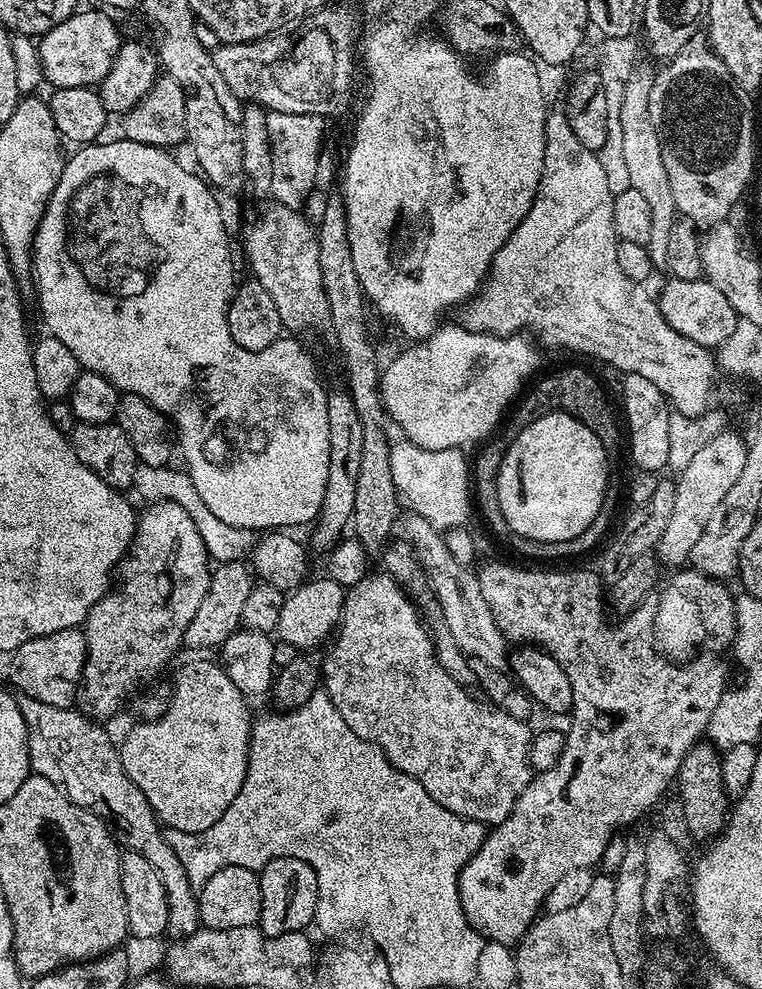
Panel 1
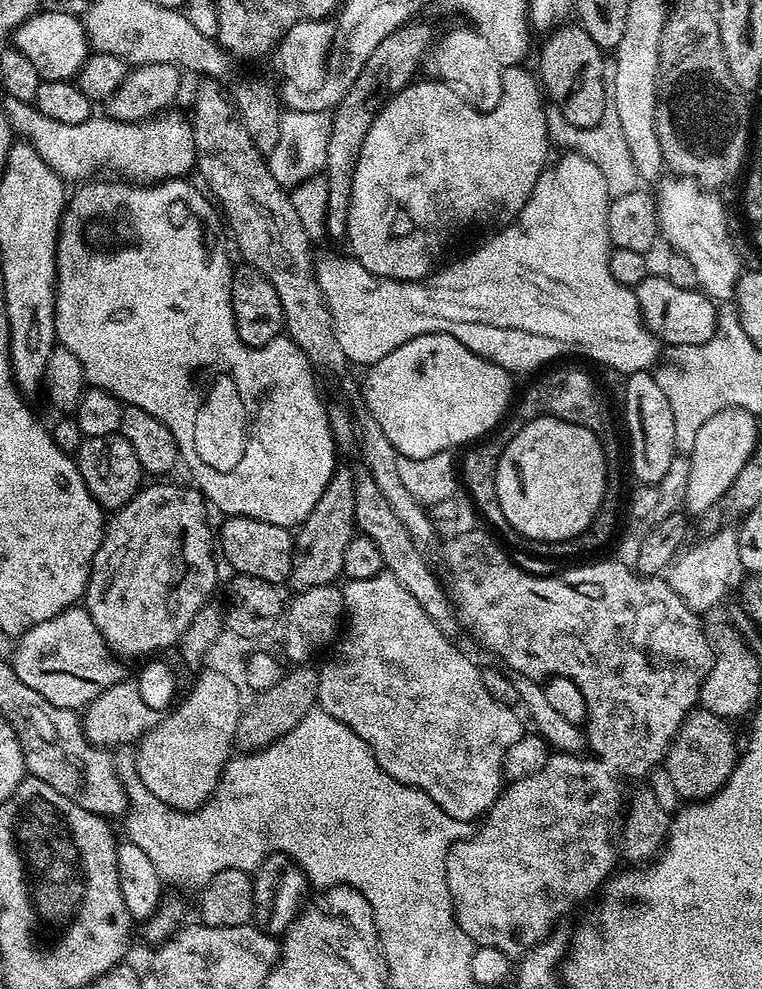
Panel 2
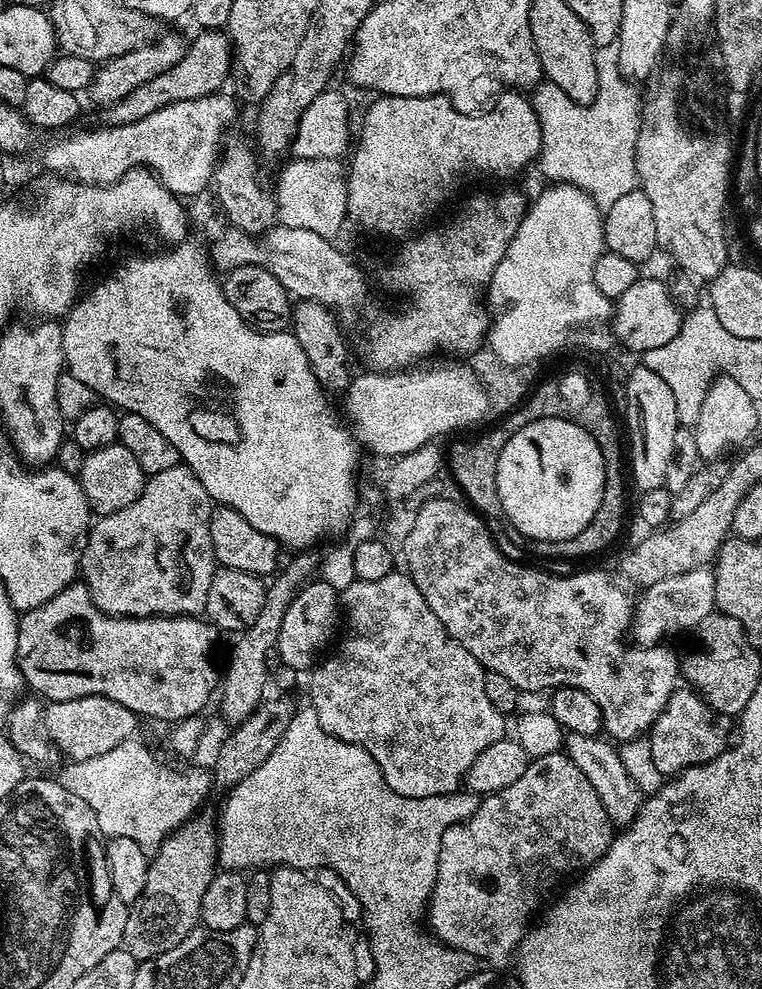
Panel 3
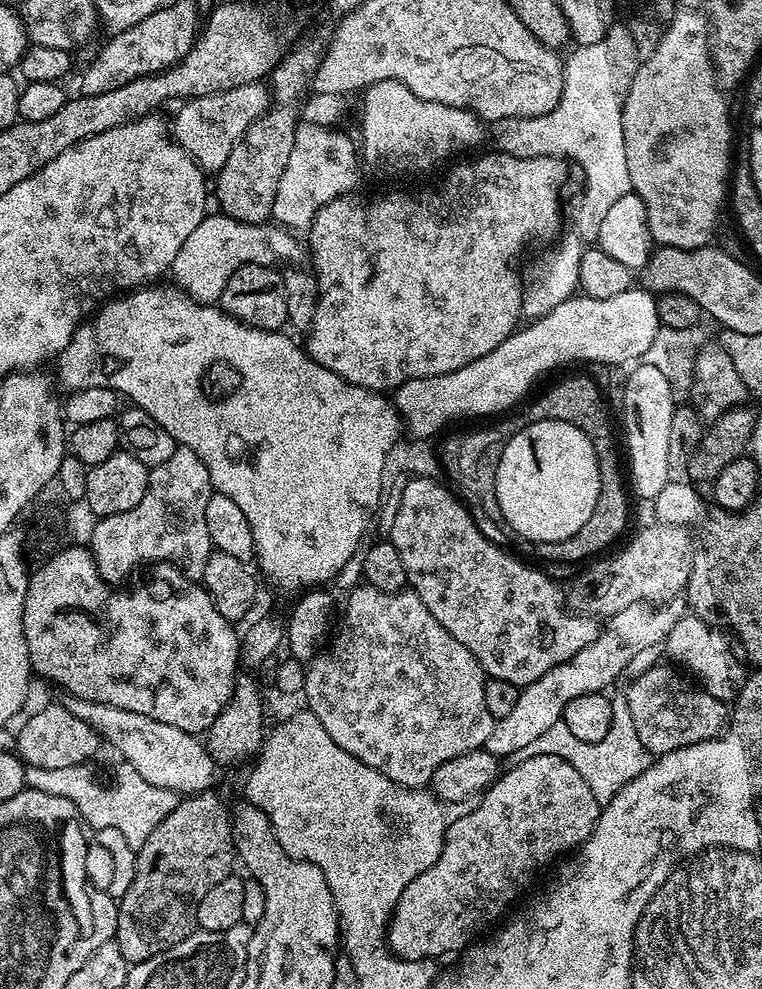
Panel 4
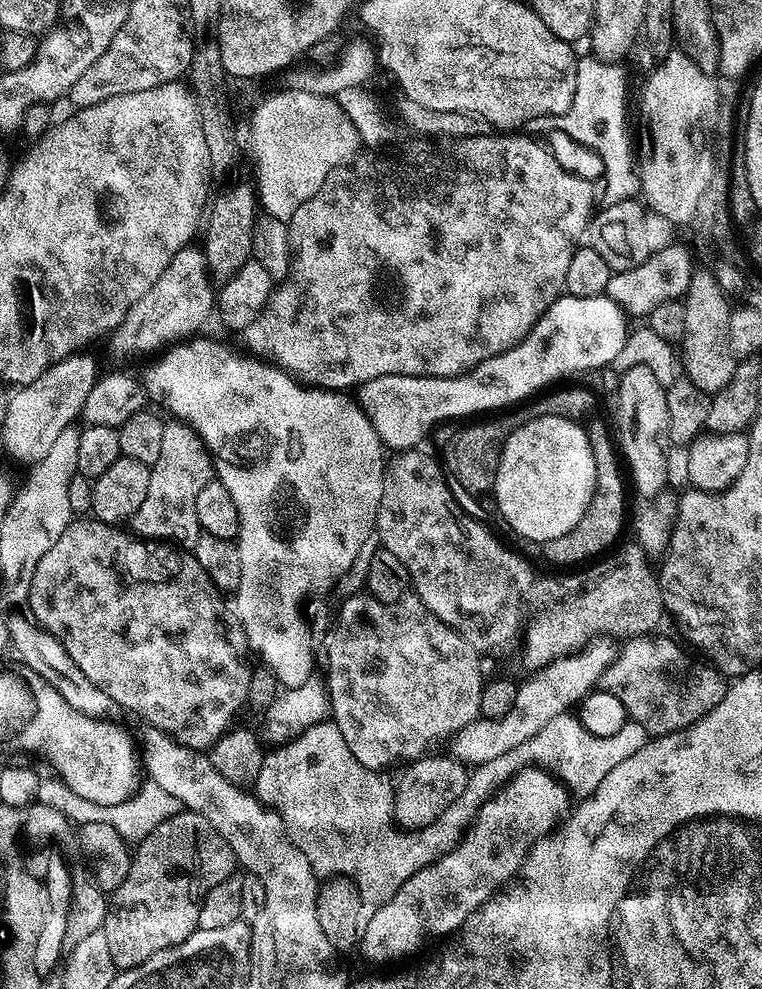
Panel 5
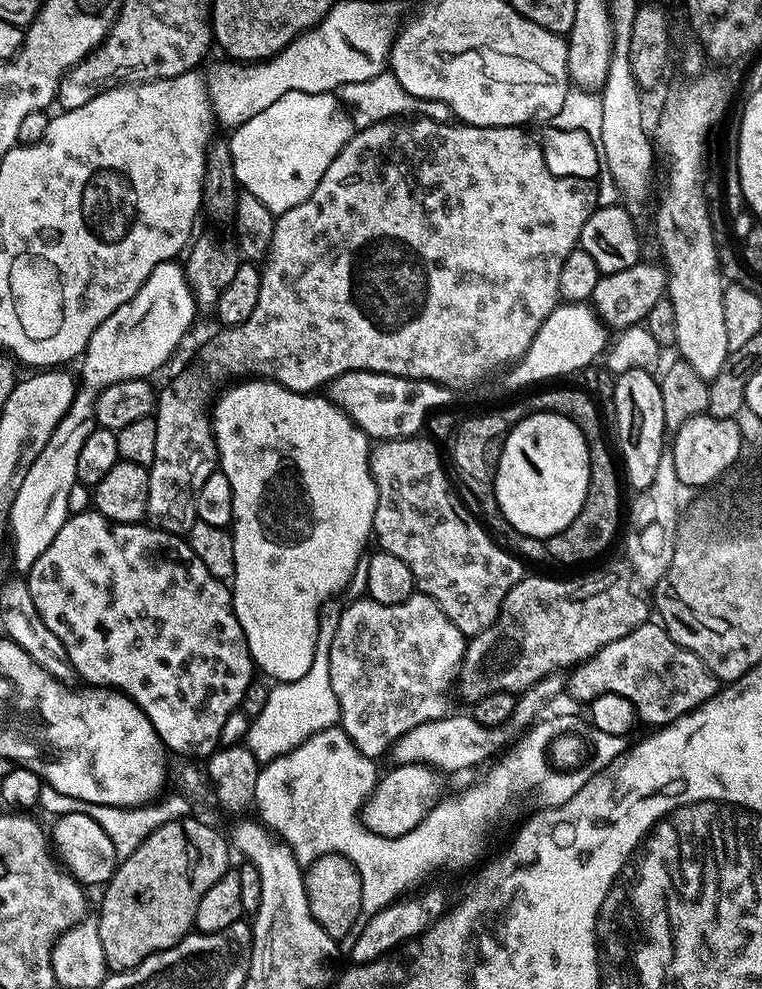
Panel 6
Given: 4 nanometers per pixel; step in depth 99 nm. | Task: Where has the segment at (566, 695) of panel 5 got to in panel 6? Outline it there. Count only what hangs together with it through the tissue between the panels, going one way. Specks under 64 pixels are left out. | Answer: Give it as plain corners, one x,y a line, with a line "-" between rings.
555,679
540,681
529,688
516,701
514,714
500,727
486,727
471,717
445,715
442,719
431,720
407,731
402,738
395,741
388,751
388,758
393,765
402,766
422,764
434,770
464,770
486,759
492,754
497,755
506,745
509,745
522,731
531,727
537,719
537,712
556,690

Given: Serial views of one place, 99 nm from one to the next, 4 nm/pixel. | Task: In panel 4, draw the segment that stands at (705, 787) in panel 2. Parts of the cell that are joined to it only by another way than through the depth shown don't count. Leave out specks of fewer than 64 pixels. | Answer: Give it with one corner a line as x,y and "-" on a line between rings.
656,664
646,669
626,693
634,730
638,730
638,738
652,758
670,754
670,750
682,750
682,746
714,740
725,731
730,719
730,708
725,701
714,698
687,675
679,676
680,672
672,668

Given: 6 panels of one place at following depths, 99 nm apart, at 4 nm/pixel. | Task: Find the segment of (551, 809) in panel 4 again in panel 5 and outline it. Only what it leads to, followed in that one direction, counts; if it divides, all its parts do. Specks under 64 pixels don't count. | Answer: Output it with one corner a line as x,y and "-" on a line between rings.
529,766
510,777
501,788
496,789
488,801
478,810
471,824
464,829
460,842
455,844
445,856
439,856
433,864
427,864
418,870
409,880
402,882
398,894
382,906
371,909
372,916
363,921
362,931
358,936
358,952
361,952
372,964
392,964
395,960
404,960
412,956
423,944
431,940
440,940
443,936
451,937
459,933
460,927
491,896
516,879
520,867
524,865
524,855
535,844
552,832
569,815
570,796
559,780
553,778
548,769

